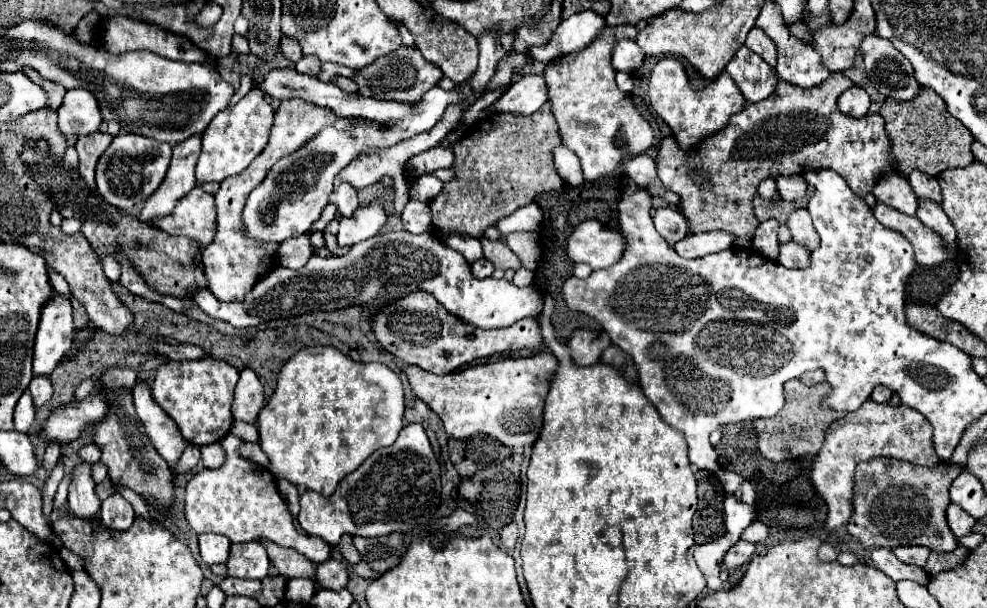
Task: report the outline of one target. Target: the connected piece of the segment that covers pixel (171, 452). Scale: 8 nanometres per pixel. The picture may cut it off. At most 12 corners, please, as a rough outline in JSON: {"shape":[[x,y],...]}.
{"shape":[[143,381],[133,403],[153,447],[169,465],[187,441],[155,403]]}

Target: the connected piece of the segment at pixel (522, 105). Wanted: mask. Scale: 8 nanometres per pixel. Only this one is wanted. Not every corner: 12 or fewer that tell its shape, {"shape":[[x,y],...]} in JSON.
{"shape":[[543,75],[521,77],[489,108],[530,115],[547,101]]}

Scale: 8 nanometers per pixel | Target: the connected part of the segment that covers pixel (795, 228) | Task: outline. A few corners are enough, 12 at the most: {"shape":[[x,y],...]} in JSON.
{"shape":[[807,209],[787,219],[795,243],[817,249],[819,235]]}

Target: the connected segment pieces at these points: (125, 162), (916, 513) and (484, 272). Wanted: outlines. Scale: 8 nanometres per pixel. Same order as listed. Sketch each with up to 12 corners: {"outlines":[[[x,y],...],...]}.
{"outlines":[[[121,133],[97,163],[97,193],[121,211],[161,185],[171,145]],[[859,463],[847,531],[863,547],[949,553],[961,465]],[[479,259],[471,265],[477,279],[491,277],[493,263]]]}

